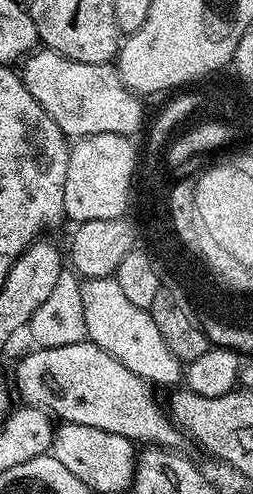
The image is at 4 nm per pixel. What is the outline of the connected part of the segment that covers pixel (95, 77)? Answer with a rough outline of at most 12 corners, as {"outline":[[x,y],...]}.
{"outline":[[22,59],[29,96],[68,139],[133,134],[140,95],[111,62]]}

